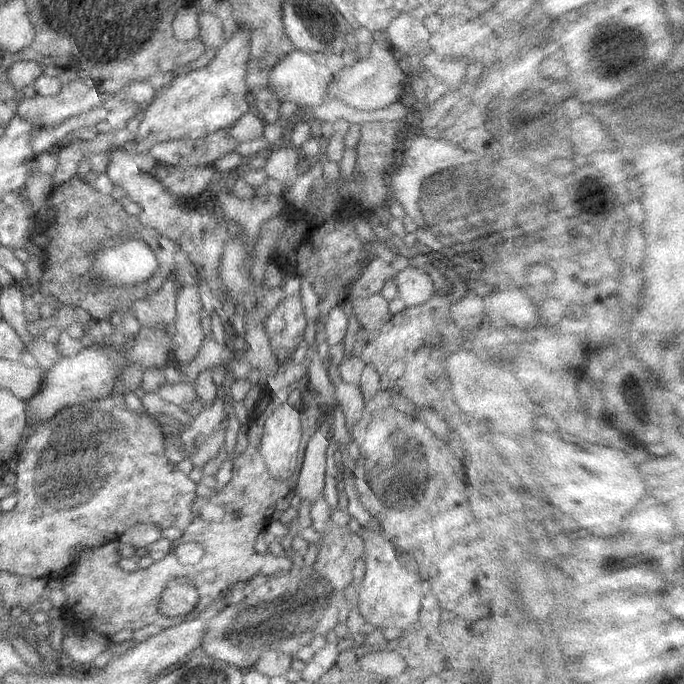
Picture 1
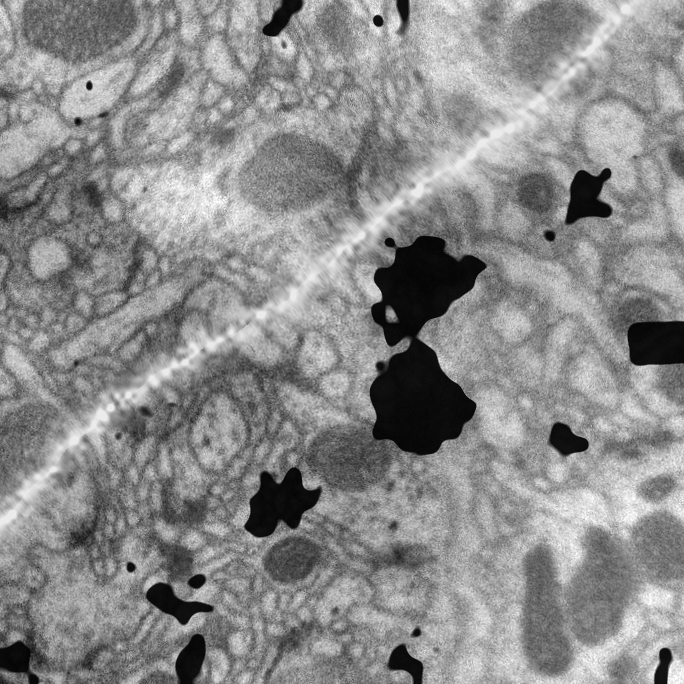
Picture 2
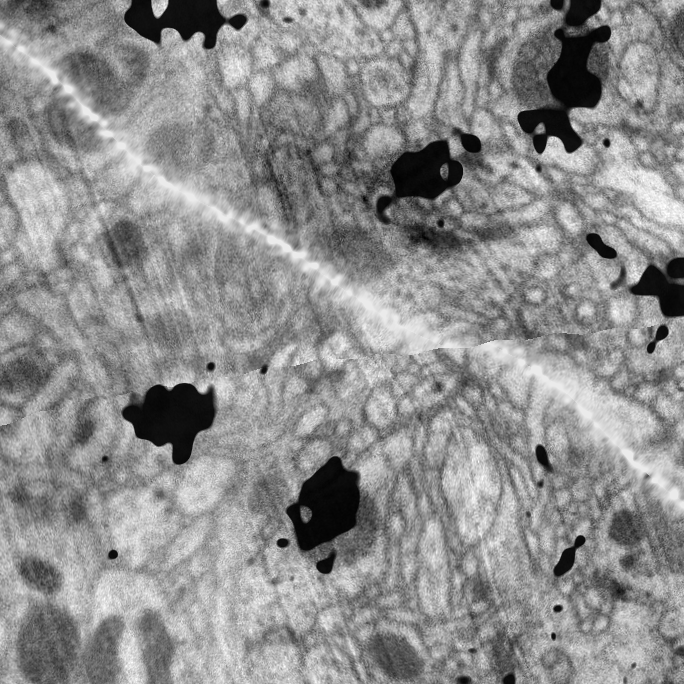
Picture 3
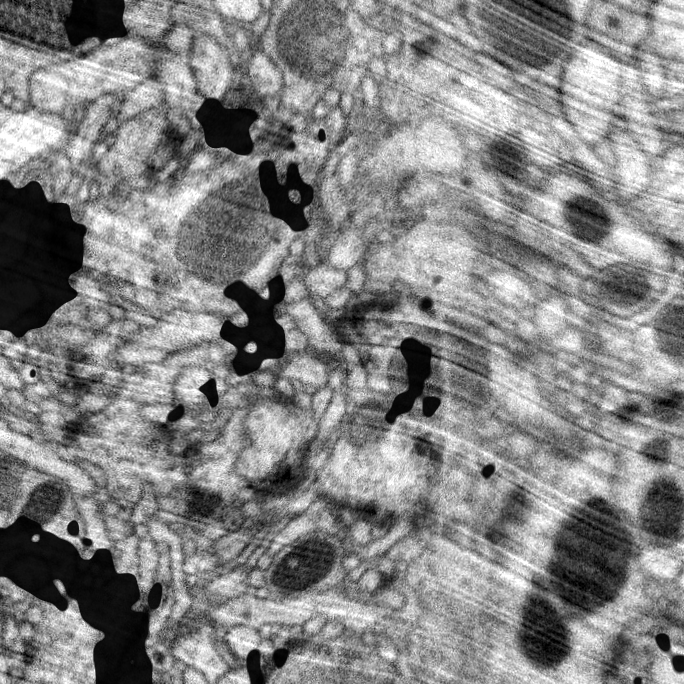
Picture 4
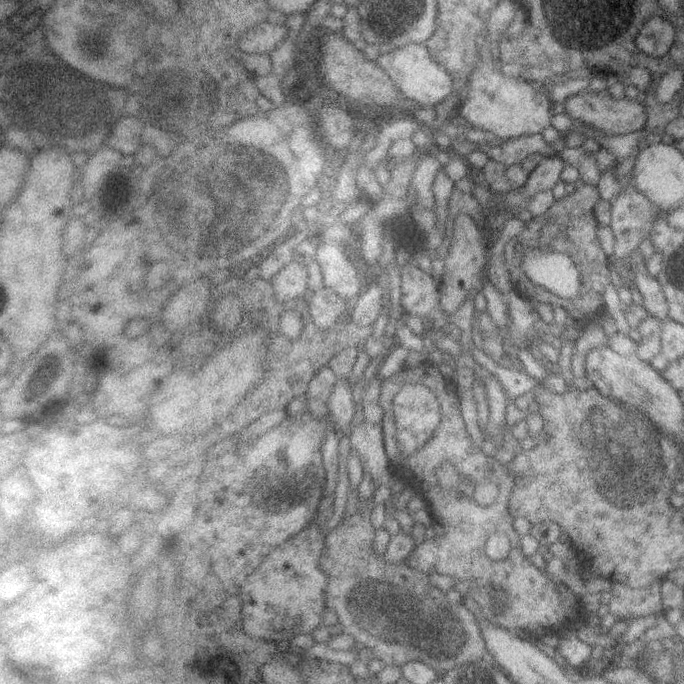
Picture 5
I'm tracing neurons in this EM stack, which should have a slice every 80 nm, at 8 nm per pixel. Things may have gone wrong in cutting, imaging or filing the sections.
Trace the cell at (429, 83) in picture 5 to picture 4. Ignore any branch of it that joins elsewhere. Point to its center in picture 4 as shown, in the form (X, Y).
(267, 80)

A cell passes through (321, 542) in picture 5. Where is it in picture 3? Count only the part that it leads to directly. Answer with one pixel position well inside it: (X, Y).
(332, 679)

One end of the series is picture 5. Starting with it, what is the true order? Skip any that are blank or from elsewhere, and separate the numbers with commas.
5, 1, 3, 2, 4

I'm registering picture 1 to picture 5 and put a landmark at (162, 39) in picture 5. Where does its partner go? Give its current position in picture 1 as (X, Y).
(539, 56)

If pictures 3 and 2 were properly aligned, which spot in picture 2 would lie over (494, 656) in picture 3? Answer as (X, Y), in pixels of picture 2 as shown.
(201, 566)

